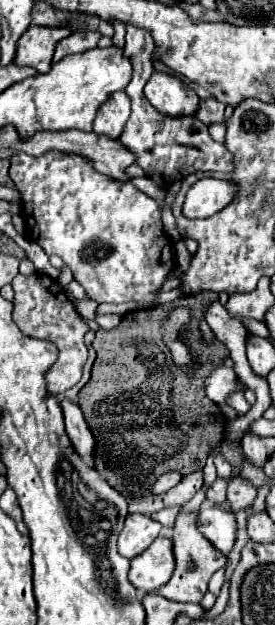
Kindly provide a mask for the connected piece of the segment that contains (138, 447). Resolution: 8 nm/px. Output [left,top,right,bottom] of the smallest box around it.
[79,306,225,500]

